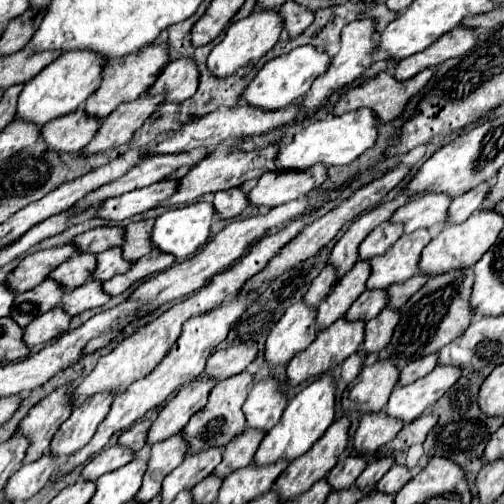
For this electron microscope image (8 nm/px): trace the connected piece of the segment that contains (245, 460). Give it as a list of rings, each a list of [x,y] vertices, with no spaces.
[[[248,428],[240,436],[236,436],[232,442],[228,442],[228,446],[224,448],[222,462],[216,466],[216,470],[212,474],[226,478],[230,472],[234,472],[242,466],[248,466],[256,454],[258,444],[264,438],[264,434],[266,432],[262,432],[262,430]]]

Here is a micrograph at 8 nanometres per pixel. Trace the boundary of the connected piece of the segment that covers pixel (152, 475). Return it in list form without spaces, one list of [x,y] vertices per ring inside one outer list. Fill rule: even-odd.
[[[178,432],[158,444],[152,446],[152,458],[148,462],[148,470],[144,474],[144,484],[140,492],[136,494],[136,502],[148,502],[160,492],[160,484],[166,474],[170,474],[180,460],[184,460],[188,450],[188,444],[184,440],[184,434]]]

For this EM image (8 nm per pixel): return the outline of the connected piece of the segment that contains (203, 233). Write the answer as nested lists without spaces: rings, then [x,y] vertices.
[[[198,202],[198,204],[188,204],[184,208],[168,210],[162,216],[158,216],[154,222],[154,228],[150,234],[152,246],[164,254],[172,254],[176,260],[184,260],[208,242],[210,222],[214,216],[216,216],[216,212],[214,212],[212,204],[208,204],[208,202]]]

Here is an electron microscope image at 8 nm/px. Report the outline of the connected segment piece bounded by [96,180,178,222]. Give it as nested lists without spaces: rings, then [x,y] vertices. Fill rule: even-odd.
[[[162,180],[162,182],[150,184],[146,188],[126,192],[112,200],[104,200],[96,212],[96,218],[122,222],[134,214],[142,214],[142,212],[158,206],[162,200],[166,200],[176,190],[176,184],[178,184],[176,180]]]

